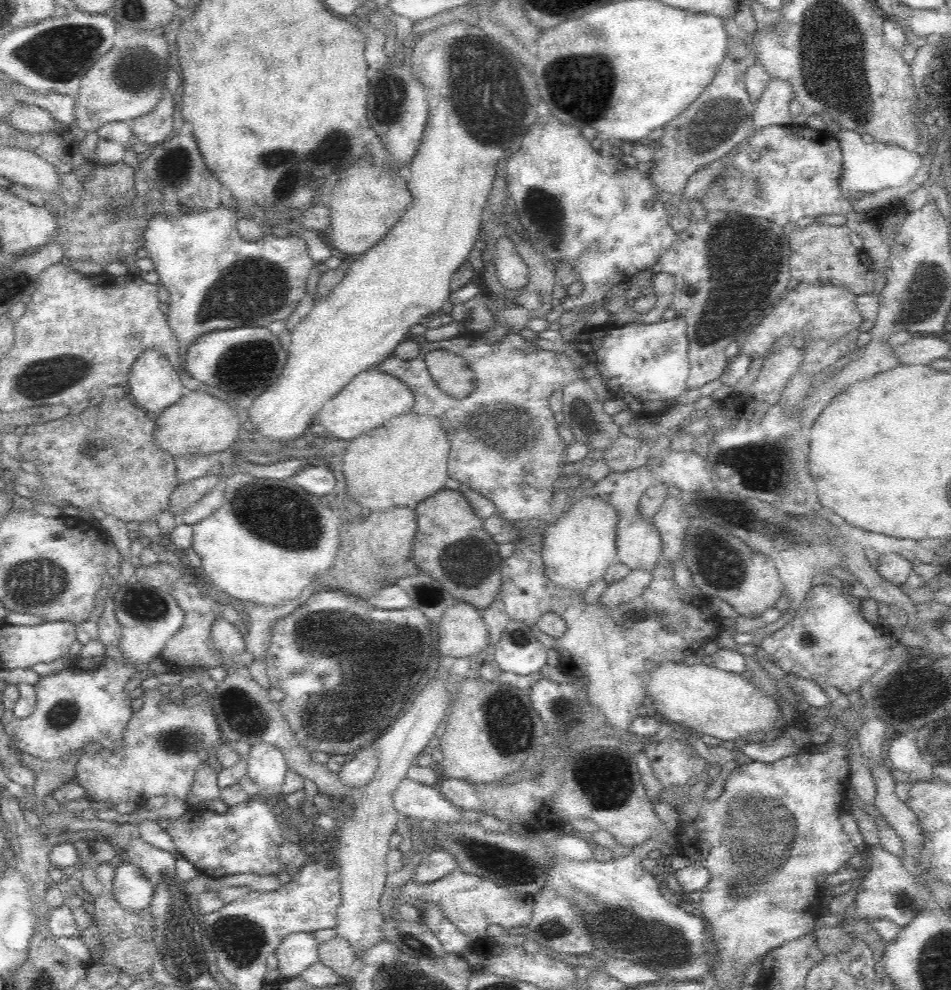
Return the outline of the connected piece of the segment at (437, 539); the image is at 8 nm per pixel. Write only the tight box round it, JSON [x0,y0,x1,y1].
[412,488,503,612]

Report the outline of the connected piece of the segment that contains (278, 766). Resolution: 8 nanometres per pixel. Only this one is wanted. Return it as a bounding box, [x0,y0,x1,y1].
[245,742,287,800]

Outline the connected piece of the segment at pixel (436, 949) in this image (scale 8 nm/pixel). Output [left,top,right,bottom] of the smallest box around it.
[381,916,446,958]

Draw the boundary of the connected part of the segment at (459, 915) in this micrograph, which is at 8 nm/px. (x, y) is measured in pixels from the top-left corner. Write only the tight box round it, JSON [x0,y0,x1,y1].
[396,867,535,945]

